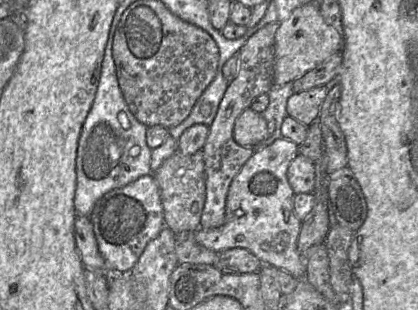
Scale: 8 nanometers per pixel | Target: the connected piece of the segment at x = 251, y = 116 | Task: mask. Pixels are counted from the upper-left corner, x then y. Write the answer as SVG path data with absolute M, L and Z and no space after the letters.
M247 108L235 121L233 137L241 146L255 147L268 137L267 121L260 113Z

